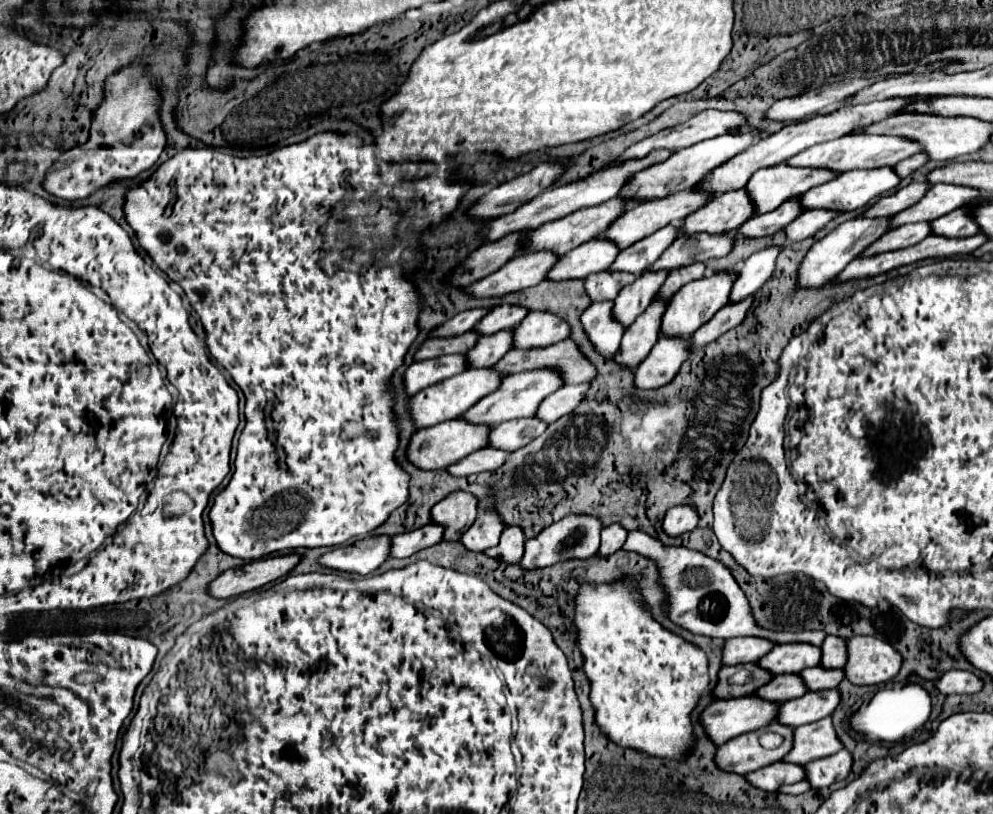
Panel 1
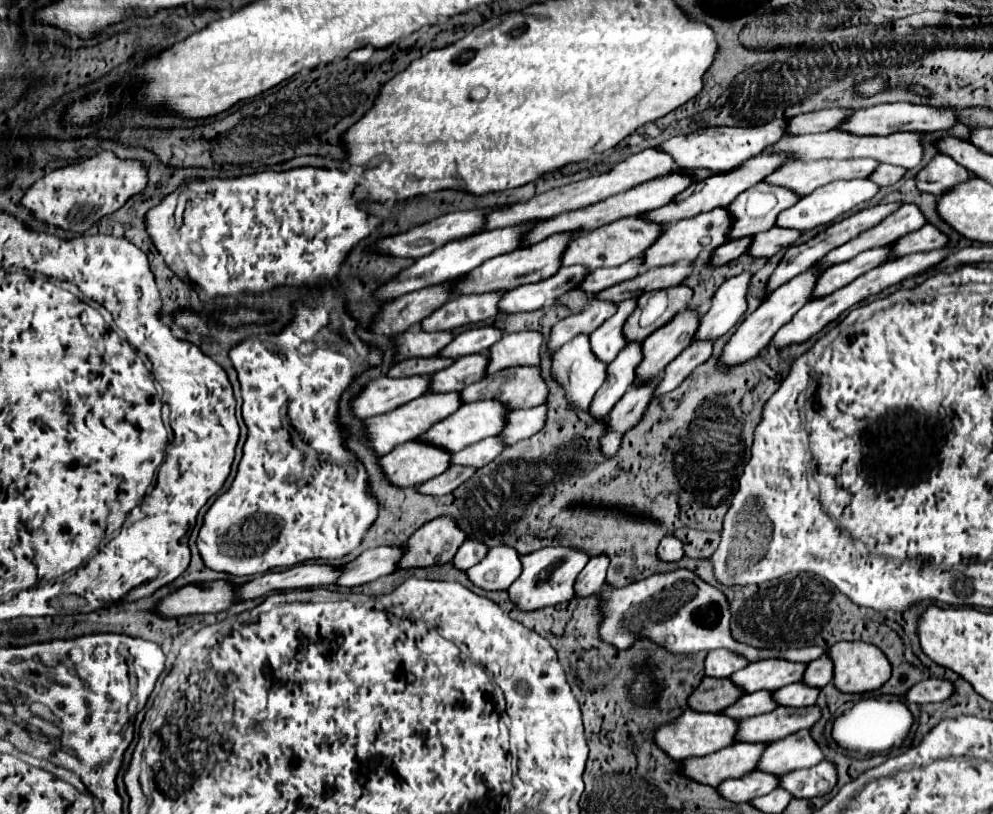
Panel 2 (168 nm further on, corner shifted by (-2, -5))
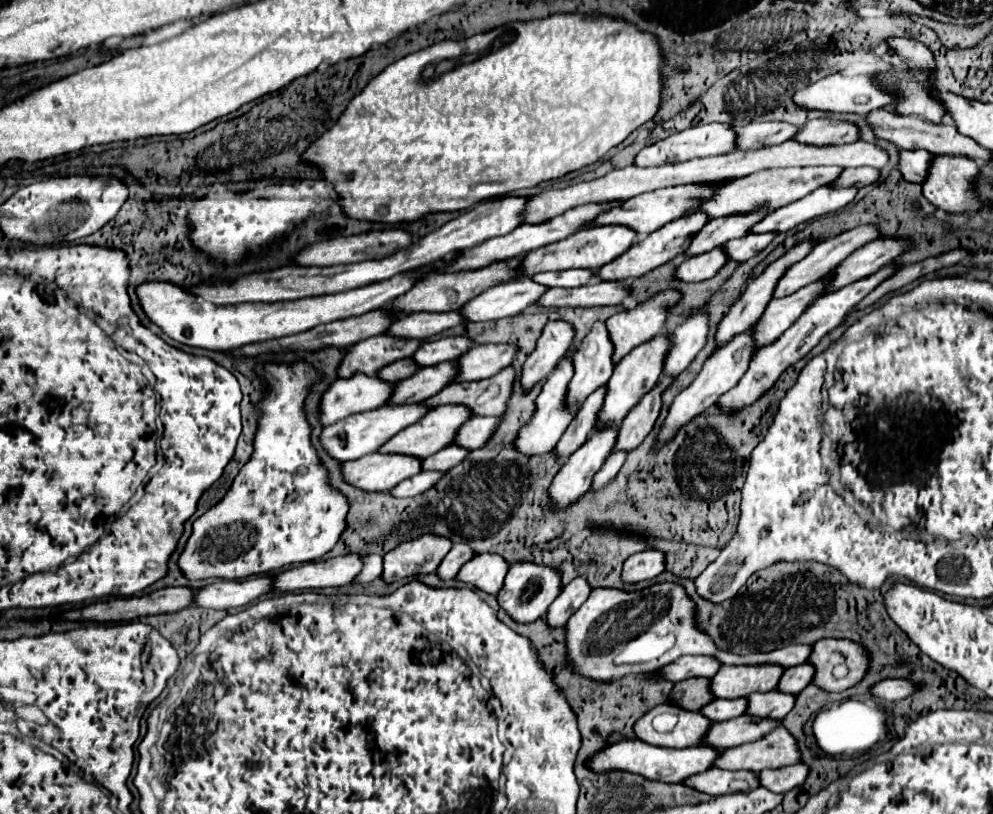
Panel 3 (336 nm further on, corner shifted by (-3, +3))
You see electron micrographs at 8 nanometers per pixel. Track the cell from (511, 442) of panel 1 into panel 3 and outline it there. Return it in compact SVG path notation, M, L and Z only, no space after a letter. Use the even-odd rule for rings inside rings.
M448 445L446 449L422 459L422 471L448 471L452 465L458 465L464 459L468 449L456 449L456 445Z

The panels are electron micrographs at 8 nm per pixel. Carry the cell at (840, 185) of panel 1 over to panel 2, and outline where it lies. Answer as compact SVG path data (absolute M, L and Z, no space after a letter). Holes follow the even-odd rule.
M849 179L849 181L827 183L827 185L819 187L819 189L815 189L811 195L799 199L793 207L789 207L783 213L779 213L775 225L799 229L799 231L809 231L809 229L819 227L819 225L829 225L837 217L849 213L853 207L857 207L857 205L873 199L877 195L877 191L879 191L879 185L875 185L871 179Z

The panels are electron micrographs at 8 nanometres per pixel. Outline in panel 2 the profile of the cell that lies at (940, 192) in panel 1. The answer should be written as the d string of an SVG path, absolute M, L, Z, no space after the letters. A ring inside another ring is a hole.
M907 203L899 211L895 211L891 217L885 217L873 229L863 231L853 241L849 241L845 245L833 249L831 253L827 253L819 261L819 267L827 269L835 263L843 263L847 259L853 259L857 253L861 253L865 249L873 249L873 247L879 247L879 245L889 245L891 241L897 241L903 235L907 235L915 229L921 229L923 225L927 225L927 219L925 219L923 211L915 203Z

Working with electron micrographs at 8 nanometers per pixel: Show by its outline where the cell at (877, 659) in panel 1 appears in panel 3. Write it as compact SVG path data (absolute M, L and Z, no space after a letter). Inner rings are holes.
M820 639L812 645L808 663L814 667L812 683L824 691L846 691L854 687L868 669L866 651L848 639ZM836 667L846 667L846 675L838 677Z

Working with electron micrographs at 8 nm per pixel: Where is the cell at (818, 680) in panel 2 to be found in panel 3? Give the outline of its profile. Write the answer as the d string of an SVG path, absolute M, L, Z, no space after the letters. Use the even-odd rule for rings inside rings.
M804 663L804 665L796 665L796 667L792 667L792 669L786 669L786 673L780 677L780 681L778 681L778 691L780 693L792 693L792 695L796 695L796 693L800 693L806 685L810 685L810 681L812 681L812 665L808 665L808 663Z

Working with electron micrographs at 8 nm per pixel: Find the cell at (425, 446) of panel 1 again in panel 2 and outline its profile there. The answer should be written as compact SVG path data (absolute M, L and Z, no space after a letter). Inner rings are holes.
M407 441L379 461L391 483L411 487L441 475L451 465L451 453L425 441Z

